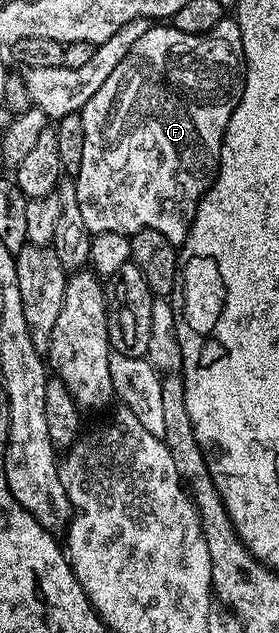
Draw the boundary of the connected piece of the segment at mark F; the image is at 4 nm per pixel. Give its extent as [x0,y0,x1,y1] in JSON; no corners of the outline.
[74,18,244,246]

